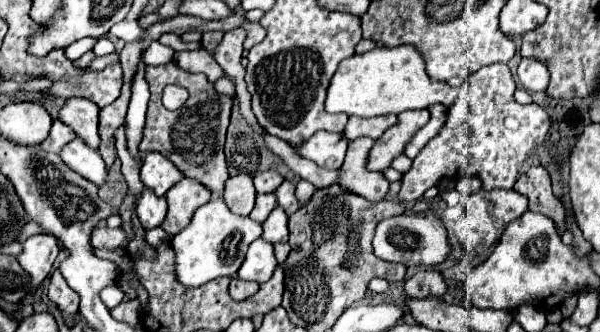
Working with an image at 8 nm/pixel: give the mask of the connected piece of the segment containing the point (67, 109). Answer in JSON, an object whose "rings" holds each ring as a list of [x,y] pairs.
{"rings":[[[68,99],[66,105],[60,109],[60,119],[74,129],[74,133],[84,139],[92,149],[100,147],[100,133],[98,133],[98,105],[86,99]]]}

